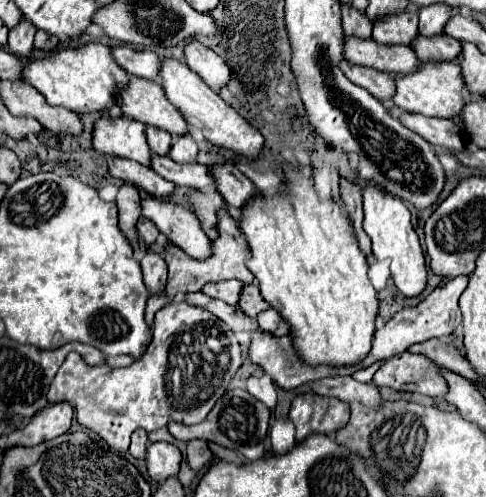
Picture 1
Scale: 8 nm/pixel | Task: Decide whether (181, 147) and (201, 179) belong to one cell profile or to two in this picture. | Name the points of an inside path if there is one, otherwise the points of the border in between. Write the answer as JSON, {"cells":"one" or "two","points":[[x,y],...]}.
{"cells":"two","points":[[168,155],[169,157],[171,157],[171,159],[177,161],[177,163],[193,164],[197,162]]}

